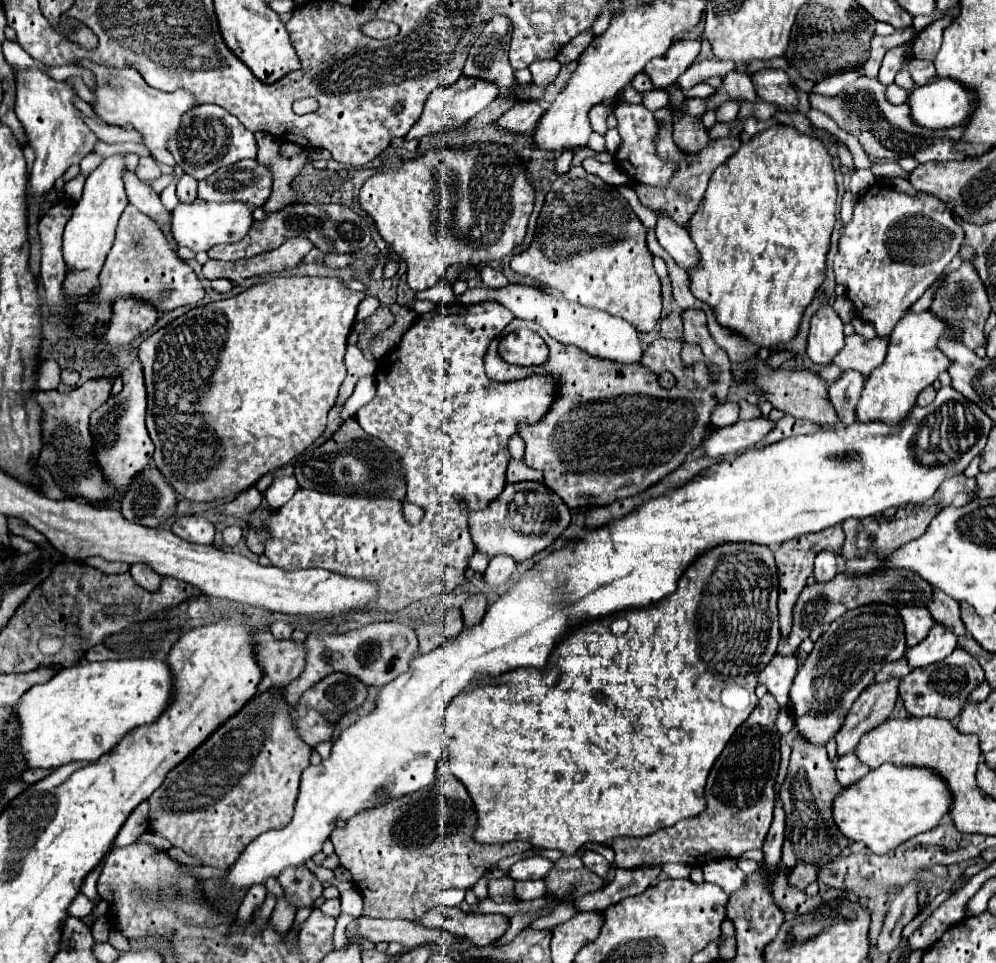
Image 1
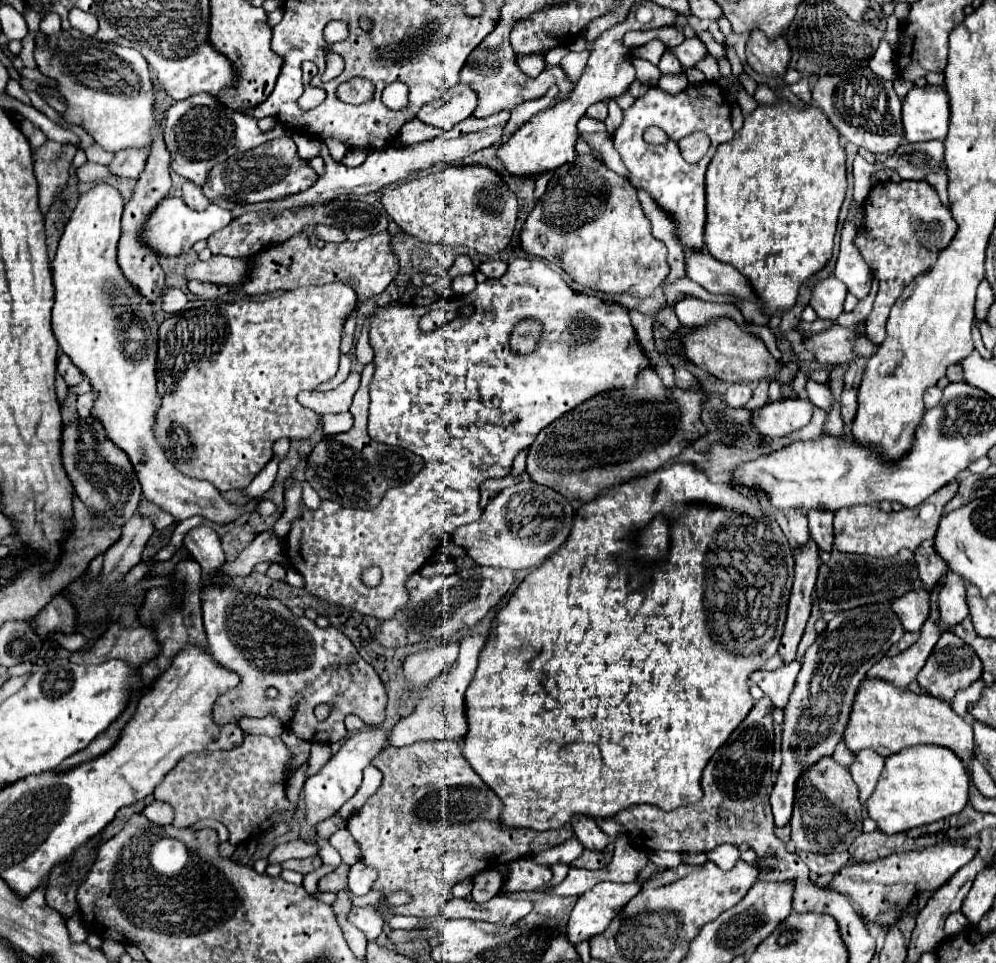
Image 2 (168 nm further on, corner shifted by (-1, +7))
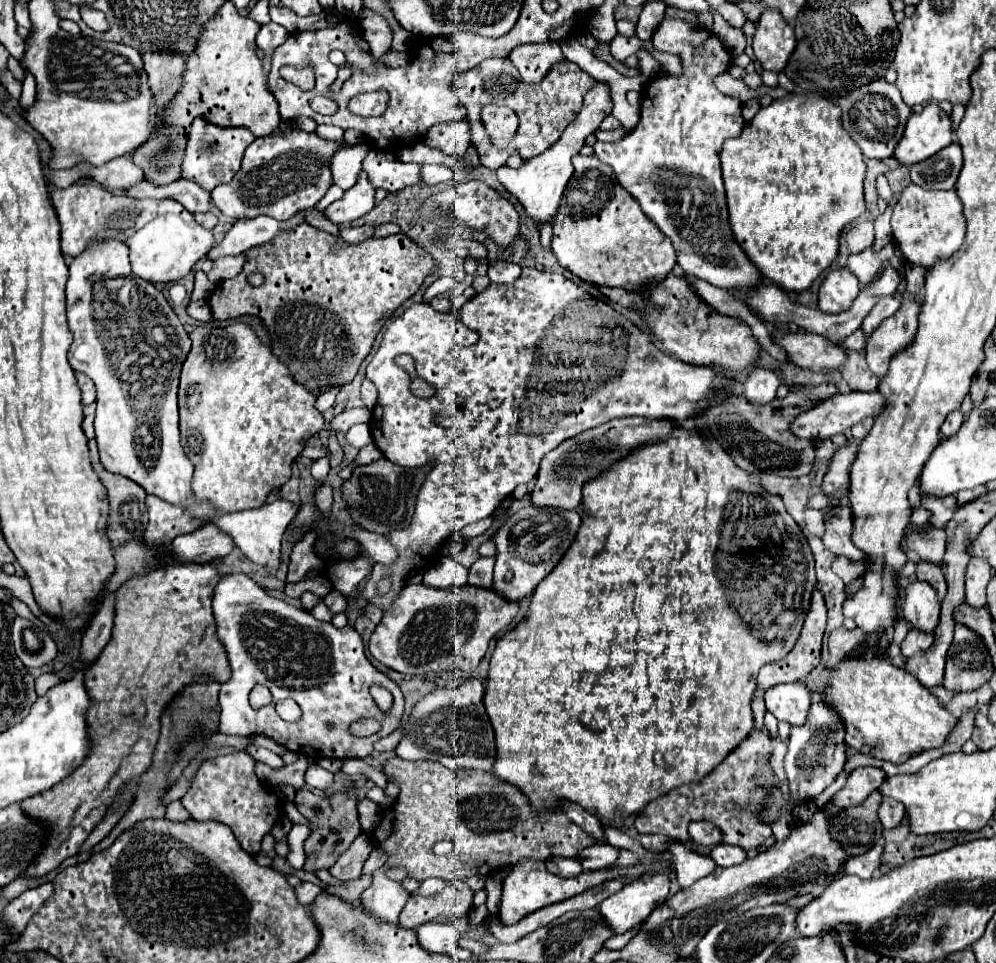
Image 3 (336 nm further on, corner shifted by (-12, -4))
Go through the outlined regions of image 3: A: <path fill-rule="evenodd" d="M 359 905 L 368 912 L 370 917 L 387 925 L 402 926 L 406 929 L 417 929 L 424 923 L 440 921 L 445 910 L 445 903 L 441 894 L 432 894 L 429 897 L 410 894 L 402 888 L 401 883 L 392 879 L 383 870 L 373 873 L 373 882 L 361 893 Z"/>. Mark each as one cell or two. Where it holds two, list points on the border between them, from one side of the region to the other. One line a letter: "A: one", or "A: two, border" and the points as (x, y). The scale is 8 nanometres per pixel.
A: two, border (410, 894), (398, 915), (399, 925)

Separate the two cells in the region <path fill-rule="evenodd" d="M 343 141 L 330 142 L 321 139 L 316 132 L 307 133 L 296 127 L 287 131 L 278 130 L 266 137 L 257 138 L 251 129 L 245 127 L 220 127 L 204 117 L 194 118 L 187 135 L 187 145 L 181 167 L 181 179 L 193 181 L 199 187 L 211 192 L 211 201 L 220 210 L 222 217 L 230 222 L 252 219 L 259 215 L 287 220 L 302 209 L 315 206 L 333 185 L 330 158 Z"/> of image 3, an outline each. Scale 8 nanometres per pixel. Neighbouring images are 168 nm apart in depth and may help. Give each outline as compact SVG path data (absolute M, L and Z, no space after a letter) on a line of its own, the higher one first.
M204 117L194 118L187 135L181 179L196 182L206 192L212 192L218 185L229 183L241 167L244 152L256 139L251 129L220 127L210 123Z
M296 127L278 130L257 138L244 152L241 167L229 183L218 185L211 192L211 201L222 217L230 222L252 219L259 215L287 220L302 209L315 206L333 185L330 158L343 141L321 139L316 132L307 133Z

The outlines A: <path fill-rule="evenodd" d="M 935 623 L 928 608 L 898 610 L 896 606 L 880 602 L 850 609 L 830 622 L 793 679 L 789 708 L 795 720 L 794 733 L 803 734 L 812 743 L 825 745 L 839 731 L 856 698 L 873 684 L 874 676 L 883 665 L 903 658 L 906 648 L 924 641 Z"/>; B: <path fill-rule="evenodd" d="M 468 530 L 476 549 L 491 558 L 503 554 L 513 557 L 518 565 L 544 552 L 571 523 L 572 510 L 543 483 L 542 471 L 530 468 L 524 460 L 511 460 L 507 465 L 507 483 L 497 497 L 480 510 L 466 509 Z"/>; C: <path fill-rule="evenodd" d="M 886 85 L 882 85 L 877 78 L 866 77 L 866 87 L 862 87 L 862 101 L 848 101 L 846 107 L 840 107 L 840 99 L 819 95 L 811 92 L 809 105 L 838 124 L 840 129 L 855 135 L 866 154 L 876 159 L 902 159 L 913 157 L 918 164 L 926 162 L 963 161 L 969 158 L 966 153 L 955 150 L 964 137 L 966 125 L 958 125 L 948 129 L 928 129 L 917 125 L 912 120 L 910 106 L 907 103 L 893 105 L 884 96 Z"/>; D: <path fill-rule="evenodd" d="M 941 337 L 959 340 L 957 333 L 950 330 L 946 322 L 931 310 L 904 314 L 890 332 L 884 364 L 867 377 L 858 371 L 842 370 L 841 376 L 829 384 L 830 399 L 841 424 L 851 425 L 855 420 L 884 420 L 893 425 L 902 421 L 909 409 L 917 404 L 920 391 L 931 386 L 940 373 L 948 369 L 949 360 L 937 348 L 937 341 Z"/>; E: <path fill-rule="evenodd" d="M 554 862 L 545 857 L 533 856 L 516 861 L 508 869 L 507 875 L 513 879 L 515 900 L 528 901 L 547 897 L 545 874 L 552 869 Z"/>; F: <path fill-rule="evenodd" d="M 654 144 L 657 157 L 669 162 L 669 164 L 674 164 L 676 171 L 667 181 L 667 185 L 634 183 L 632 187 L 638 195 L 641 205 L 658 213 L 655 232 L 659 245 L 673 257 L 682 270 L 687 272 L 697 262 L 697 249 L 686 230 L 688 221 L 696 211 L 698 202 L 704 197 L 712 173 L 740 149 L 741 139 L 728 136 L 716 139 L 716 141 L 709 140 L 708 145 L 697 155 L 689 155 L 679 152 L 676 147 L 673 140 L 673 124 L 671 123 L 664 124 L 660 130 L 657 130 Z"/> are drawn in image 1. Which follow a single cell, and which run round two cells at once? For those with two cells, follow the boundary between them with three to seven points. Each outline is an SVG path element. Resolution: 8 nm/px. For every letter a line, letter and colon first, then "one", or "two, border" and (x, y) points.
A: two, border (899, 610), (904, 629), (907, 647)
B: two, border (507, 482), (517, 480), (536, 480), (542, 482)
C: one
D: two, border (866, 377), (855, 407), (855, 417), (857, 419)
E: two, border (542, 880), (517, 880), (515, 882)
F: two, border (658, 213), (660, 211), (666, 212), (685, 226)

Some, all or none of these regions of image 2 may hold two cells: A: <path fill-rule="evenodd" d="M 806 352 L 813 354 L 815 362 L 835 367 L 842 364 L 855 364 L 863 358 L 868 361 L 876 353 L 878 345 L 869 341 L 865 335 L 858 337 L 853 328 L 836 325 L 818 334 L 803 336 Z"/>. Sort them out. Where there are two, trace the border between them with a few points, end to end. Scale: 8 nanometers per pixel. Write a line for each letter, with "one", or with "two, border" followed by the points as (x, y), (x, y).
A: one

